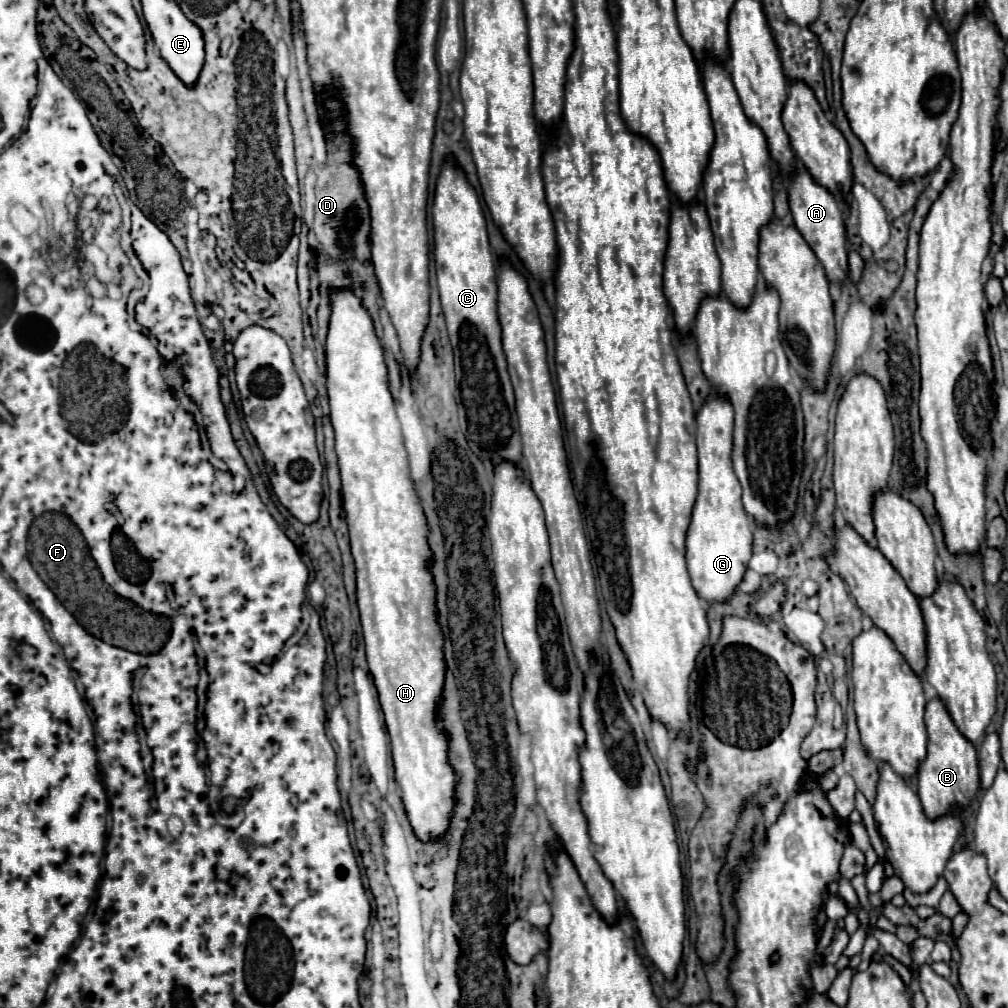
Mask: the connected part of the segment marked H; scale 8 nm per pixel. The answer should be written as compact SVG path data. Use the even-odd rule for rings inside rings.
M346 288L332 292L332 316L330 316L330 330L328 330L328 342L326 342L326 366L328 366L328 396L330 396L330 418L332 418L332 426L336 432L336 454L338 454L338 464L340 464L340 476L342 476L342 504L344 504L344 512L346 512L346 522L348 522L348 530L350 530L350 546L352 546L352 556L356 562L356 582L358 582L358 608L360 608L360 620L362 620L362 630L364 630L364 640L366 644L366 658L368 658L368 668L370 674L374 678L378 696L380 696L380 704L382 704L382 712L386 718L386 728L388 728L388 736L390 736L390 744L392 744L392 756L394 756L394 768L396 768L396 782L400 786L402 792L402 802L406 806L406 814L408 820L414 828L414 834L428 842L434 840L434 836L438 836L438 832L446 832L446 816L450 816L450 808L454 806L454 784L456 784L456 776L454 770L450 768L450 764L446 764L446 736L442 736L442 728L438 728L438 724L434 724L434 704L438 704L438 692L442 692L442 680L444 680L444 656L442 656L442 634L436 622L436 592L432 586L432 576L430 572L426 572L426 560L430 558L430 552L426 552L426 536L428 536L428 528L426 528L426 518L422 512L422 504L414 492L412 480L410 480L410 470L408 470L408 452L404 446L404 438L402 438L402 430L400 430L400 422L396 416L396 406L392 400L392 394L388 390L388 380L386 380L386 362L384 362L384 352L382 346L378 344L378 338L374 334L374 326L370 320L370 314L366 312L366 308L362 308L362 302Z

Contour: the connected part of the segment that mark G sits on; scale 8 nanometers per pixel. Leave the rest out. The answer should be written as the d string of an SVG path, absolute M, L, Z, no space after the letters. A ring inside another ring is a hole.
M714 396L696 416L698 446L698 498L686 538L686 564L696 594L708 604L728 602L748 568L752 556L752 528L742 508L742 488L732 468L734 410L728 400Z

